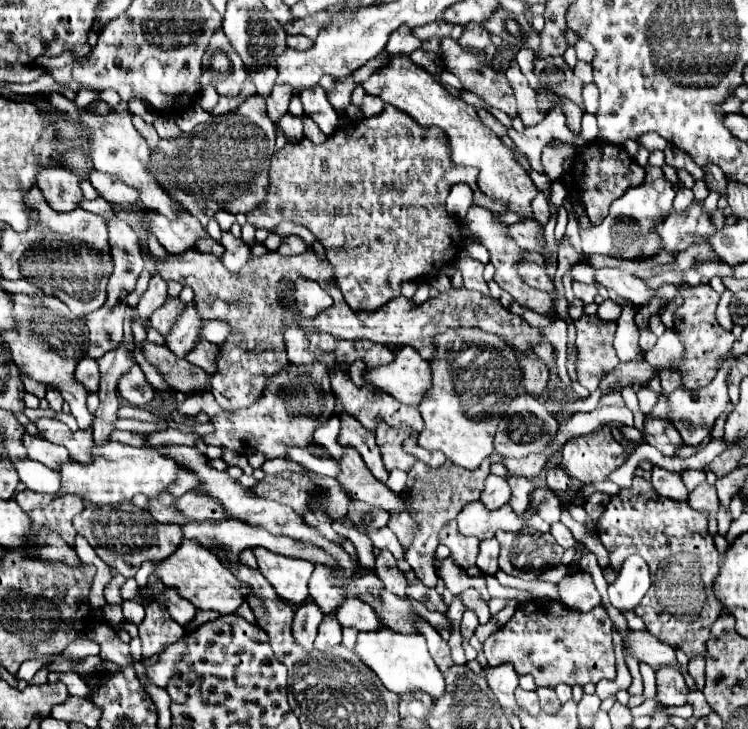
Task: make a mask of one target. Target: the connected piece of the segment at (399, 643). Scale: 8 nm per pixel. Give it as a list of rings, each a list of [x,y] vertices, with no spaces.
[[[387,626],[377,632],[363,632],[357,638],[355,654],[381,678],[383,686],[395,694],[413,694],[415,690],[427,692],[433,698],[441,698],[445,694],[445,678],[437,664],[433,662],[425,636],[403,636]]]

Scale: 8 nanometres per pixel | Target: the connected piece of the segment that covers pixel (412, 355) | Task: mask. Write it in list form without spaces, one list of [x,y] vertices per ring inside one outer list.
[[[403,346],[395,354],[393,364],[365,372],[365,380],[369,380],[369,384],[375,388],[385,388],[385,392],[389,392],[393,398],[411,406],[417,406],[433,386],[429,362],[409,346]]]

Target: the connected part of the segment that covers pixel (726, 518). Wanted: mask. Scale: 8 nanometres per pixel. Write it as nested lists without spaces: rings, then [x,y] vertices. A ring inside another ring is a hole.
[[[720,505],[719,511],[717,513],[717,527],[719,535],[721,536],[726,535],[726,533],[729,530],[731,522],[732,522],[731,514],[727,512],[722,505]]]

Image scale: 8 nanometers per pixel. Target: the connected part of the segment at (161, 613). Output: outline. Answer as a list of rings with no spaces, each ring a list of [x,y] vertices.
[[[157,602],[145,608],[145,618],[139,624],[139,638],[143,642],[143,654],[159,654],[165,644],[173,644],[183,636],[185,628],[179,626],[171,614]]]

